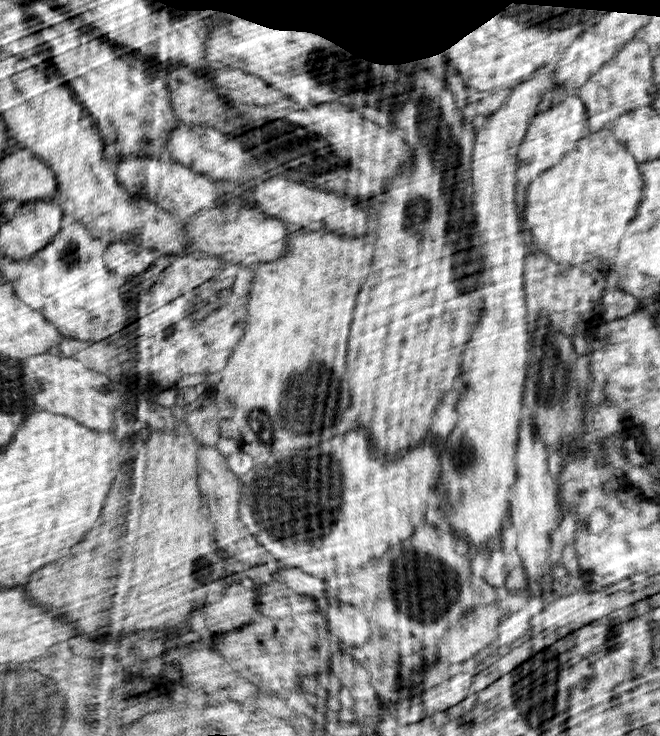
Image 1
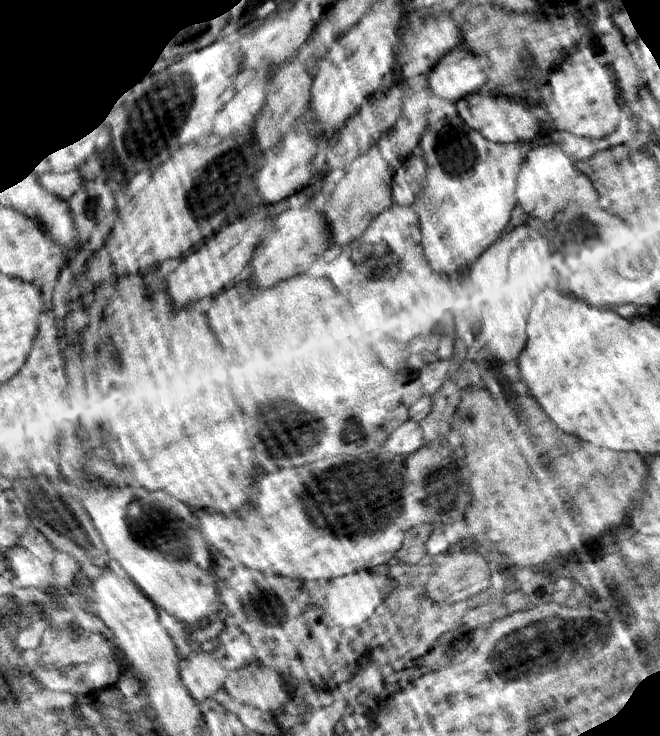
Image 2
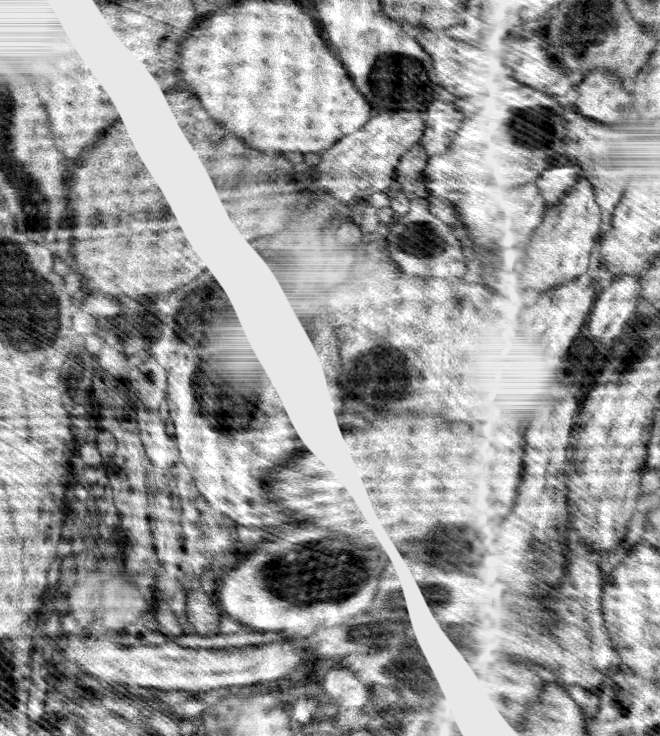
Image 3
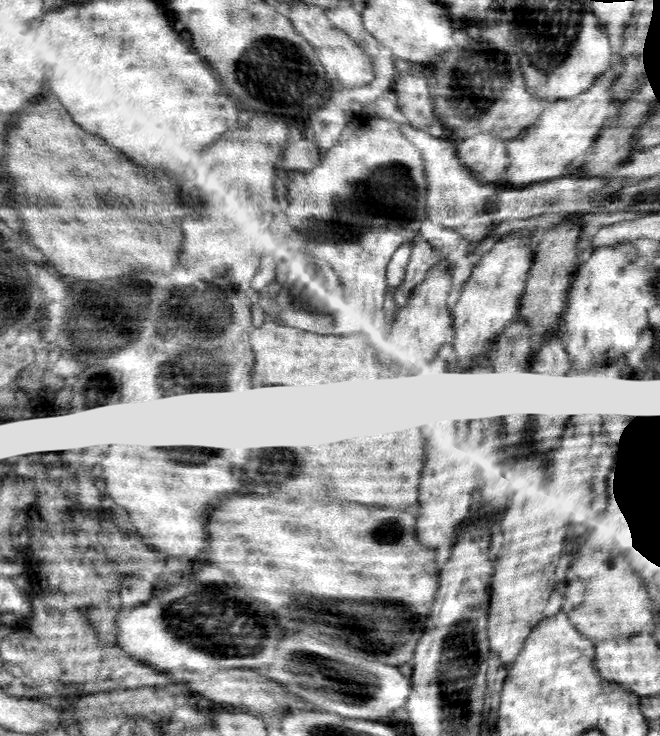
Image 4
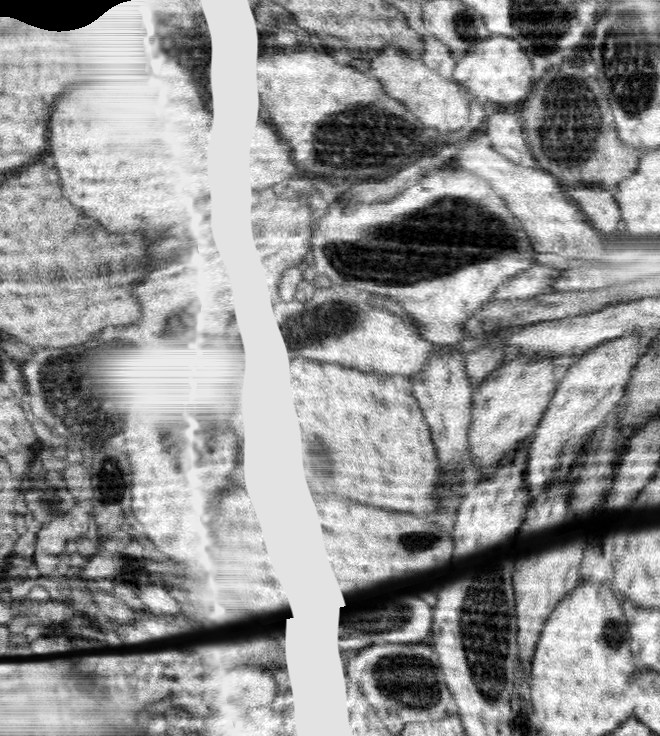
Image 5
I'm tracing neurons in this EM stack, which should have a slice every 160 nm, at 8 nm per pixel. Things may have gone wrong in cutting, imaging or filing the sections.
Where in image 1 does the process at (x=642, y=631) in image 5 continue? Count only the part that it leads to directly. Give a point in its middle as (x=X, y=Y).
(x=624, y=82)

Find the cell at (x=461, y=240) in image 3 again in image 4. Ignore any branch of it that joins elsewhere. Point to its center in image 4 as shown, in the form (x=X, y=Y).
(x=396, y=273)

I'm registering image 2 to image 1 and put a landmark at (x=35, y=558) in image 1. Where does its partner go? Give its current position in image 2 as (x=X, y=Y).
(x=620, y=423)

